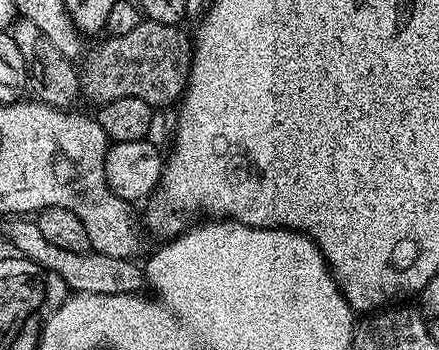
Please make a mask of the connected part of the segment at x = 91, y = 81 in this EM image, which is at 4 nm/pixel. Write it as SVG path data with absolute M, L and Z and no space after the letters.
M144 19L128 35L107 36L81 62L81 96L95 101L98 107L125 97L144 99L144 103L155 107L170 105L173 101L175 104L190 79L192 41L189 36L186 38L184 30L177 25Z

